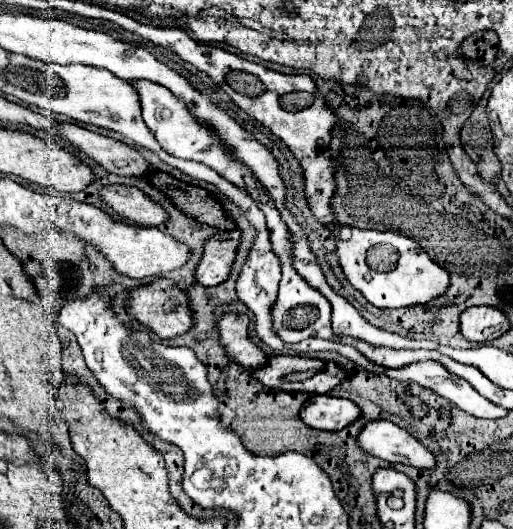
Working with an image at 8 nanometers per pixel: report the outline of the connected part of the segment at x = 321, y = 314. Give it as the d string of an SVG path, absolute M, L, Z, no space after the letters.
M281 254L281 282L279 282L279 292L277 300L271 306L271 320L273 320L273 332L283 340L283 342L301 342L307 338L325 338L325 340L335 340L337 336L331 332L331 306L329 302L315 290L311 288L301 276L295 274L295 270L289 264L289 256Z

